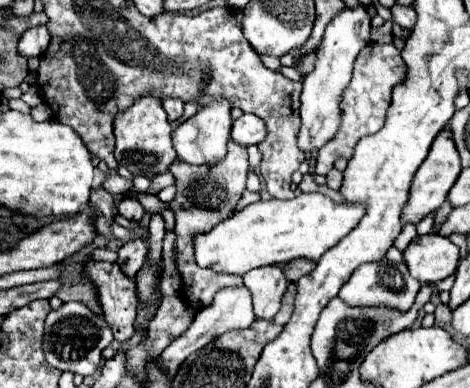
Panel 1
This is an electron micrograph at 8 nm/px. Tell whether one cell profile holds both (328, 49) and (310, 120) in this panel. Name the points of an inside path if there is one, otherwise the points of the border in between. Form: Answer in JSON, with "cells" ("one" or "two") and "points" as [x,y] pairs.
{"cells":"one","points":[[315,85]]}

